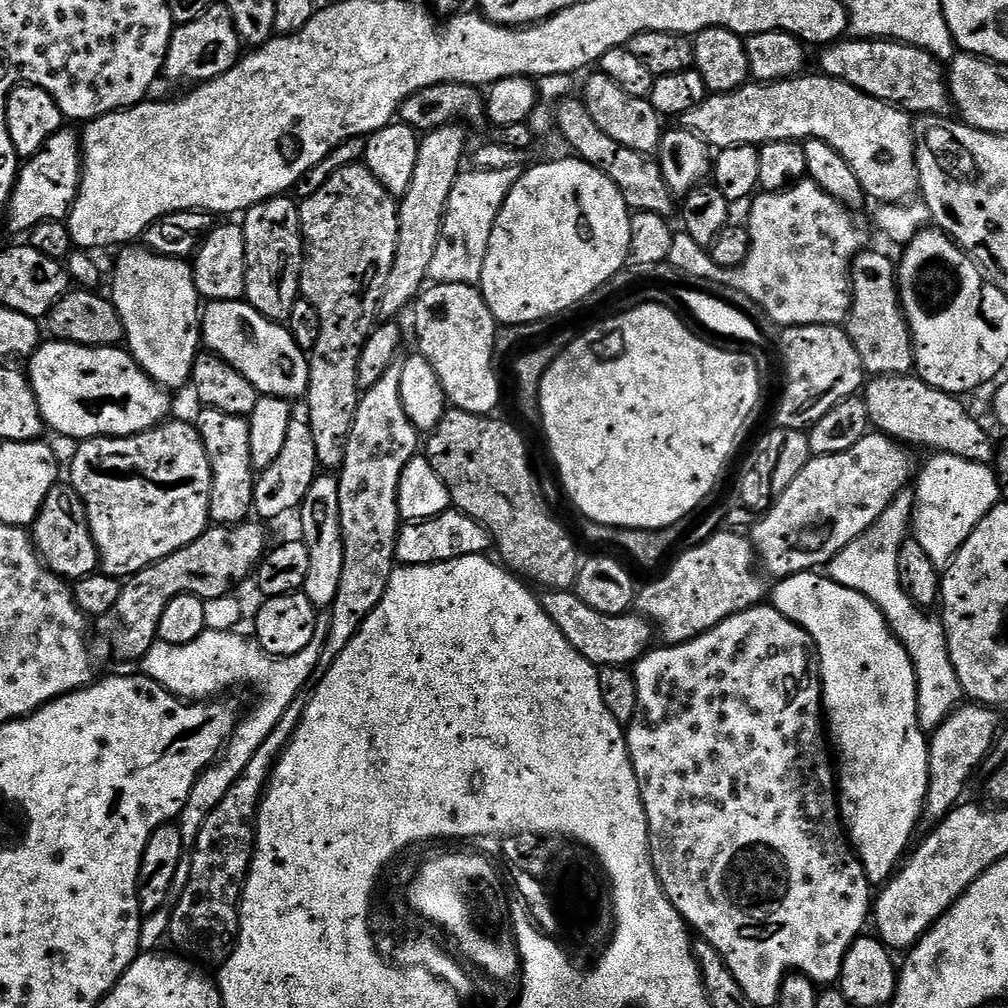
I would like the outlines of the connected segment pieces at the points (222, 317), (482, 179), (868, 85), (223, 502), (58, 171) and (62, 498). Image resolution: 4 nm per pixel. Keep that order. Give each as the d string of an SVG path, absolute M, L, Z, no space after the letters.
M213 300L203 309L202 344L211 355L220 356L234 366L261 396L276 396L289 402L296 402L299 396L307 397L308 356L298 350L283 323L266 319L244 300Z
M520 168L493 172L461 171L450 190L448 209L440 227L438 246L434 250L434 258L430 258L428 280L432 284L479 285L482 262L486 258L486 250L490 242L490 234L494 230L494 222L498 218L498 210L502 210L502 202L506 202L506 194L510 194L520 174Z
M844 38L821 52L819 71L823 75L846 82L883 104L901 108L913 117L938 116L949 111L945 69L926 50L895 40Z
M204 408L194 417L194 423L206 446L206 458L212 471L212 489L208 515L216 526L245 523L252 512L254 469L250 462L250 426L247 419L222 410Z
M67 130L55 132L39 154L27 157L19 165L16 185L12 187L12 196L6 207L9 230L27 234L42 222L63 221L80 189L81 163L80 136Z
M58 482L46 494L46 502L42 502L36 521L30 526L30 535L41 564L57 578L75 582L97 571L96 543L90 534L86 506L71 483Z

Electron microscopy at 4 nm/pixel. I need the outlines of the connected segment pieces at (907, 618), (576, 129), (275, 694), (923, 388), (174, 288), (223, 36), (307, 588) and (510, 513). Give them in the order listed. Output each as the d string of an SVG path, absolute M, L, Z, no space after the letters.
M915 487L903 488L886 506L886 510L850 546L843 548L826 566L827 575L834 582L854 590L866 597L884 616L888 629L900 641L906 654L912 660L916 675L916 705L918 706L918 726L926 734L936 731L962 703L962 693L954 662L950 662L948 639L944 633L943 623L936 620L927 611L913 603L902 590L898 582L898 550L909 539L912 522Z
M583 99L564 100L556 108L556 128L560 131L560 136L573 148L575 155L579 159L584 160L590 166L594 166L598 170L602 170L602 174L606 174L606 178L610 178L610 182L614 182L614 186L618 186L618 190L622 194L622 198L628 203L632 212L649 212L650 214L658 214L665 218L673 215L674 204L672 208L673 193L669 192L666 182L662 178L662 170L659 163L655 159L649 158L645 153L635 152L629 148L621 148L618 142L614 142L614 138L610 138L610 134L602 134L602 130L598 130L598 126L594 126L594 118L588 116L588 111L584 105Z
M229 594L204 601L207 630L198 638L194 638L194 642L186 642L186 646L154 643L142 661L143 675L149 676L166 691L185 702L204 702L209 698L231 693L228 692L231 688L240 688L243 684L249 684L256 691L257 700L252 713L249 716L247 713L236 725L232 739L226 745L228 760L221 759L199 776L190 790L186 806L180 811L180 833L184 839L184 847L188 850L196 845L196 839L206 818L210 818L210 810L214 810L214 806L218 806L218 802L226 798L226 790L230 790L242 770L246 770L250 758L254 758L254 750L258 750L258 746L262 746L262 742L270 738L270 730L274 730L282 714L286 714L286 706L290 706L290 702L294 702L294 698L305 691L308 679L318 672L320 651L328 633L327 627L318 626L314 630L314 638L310 638L310 643L303 650L298 650L298 654L279 658L267 656L259 644L249 637L248 641L236 632L228 632L240 620L240 604L234 597L235 595Z
M915 374L873 376L862 389L862 399L869 425L890 440L913 449L933 448L930 449L933 453L956 455L974 463L993 463L994 444L992 448L987 430L960 405L961 401L951 392L938 390Z
M128 246L121 252L124 253L117 258L116 269L112 272L110 299L122 318L127 351L132 353L138 367L160 388L187 389L192 378L192 363L196 361L198 355L197 324L198 313L202 308L202 298L196 293L196 287L192 281L191 267L185 261L159 256L143 246Z
M217 6L206 10L202 18L194 22L177 24L172 29L170 44L164 59L163 79L181 80L184 86L205 84L208 80L226 74L233 68L242 55L240 36L234 30L232 19L227 8Z
M317 475L298 509L300 528L304 531L302 539L306 550L310 552L310 574L306 574L302 595L318 610L331 609L334 598L338 594L338 582L342 582L342 542L340 541L340 511L338 510L339 485L340 481L335 475Z
M449 407L426 440L426 455L430 466L434 466L434 474L442 478L452 499L451 507L474 518L486 529L495 551L500 551L499 559L503 567L521 581L532 586L537 584L540 590L567 592L576 582L576 544L568 537L567 530L548 513L536 489L536 476L528 465L528 448L524 445L523 434L514 425L496 419L492 416L474 416L461 408Z

